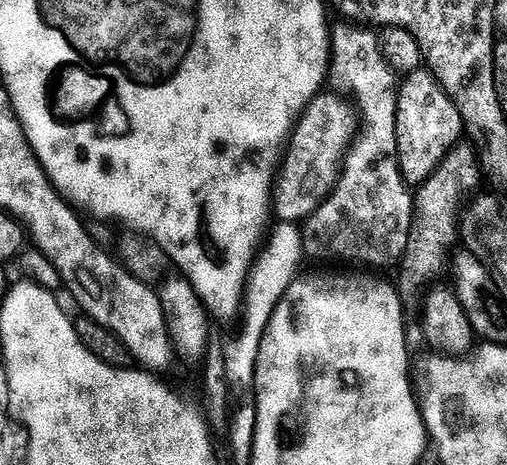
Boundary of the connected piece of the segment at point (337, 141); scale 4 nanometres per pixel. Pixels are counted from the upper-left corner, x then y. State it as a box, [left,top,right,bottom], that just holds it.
[271,91,355,222]

